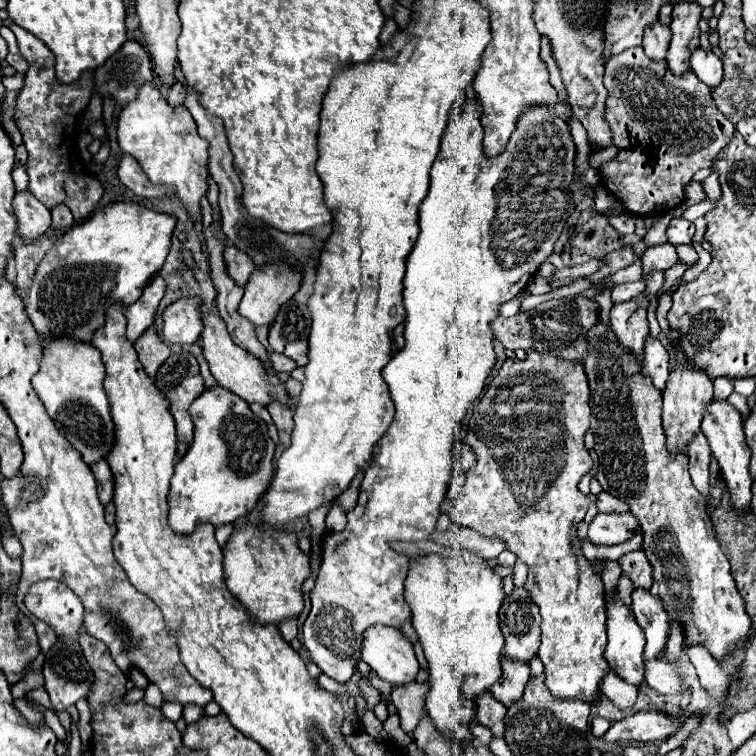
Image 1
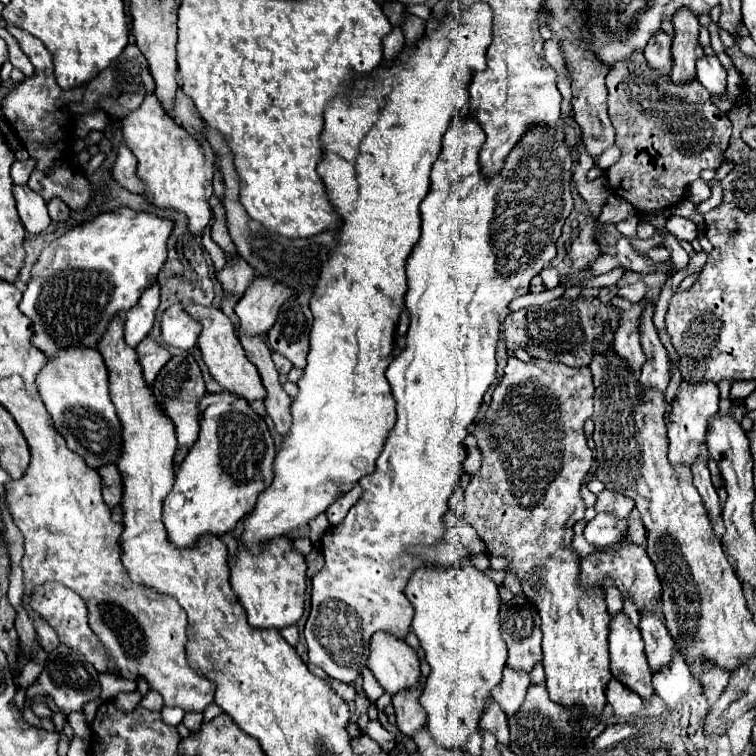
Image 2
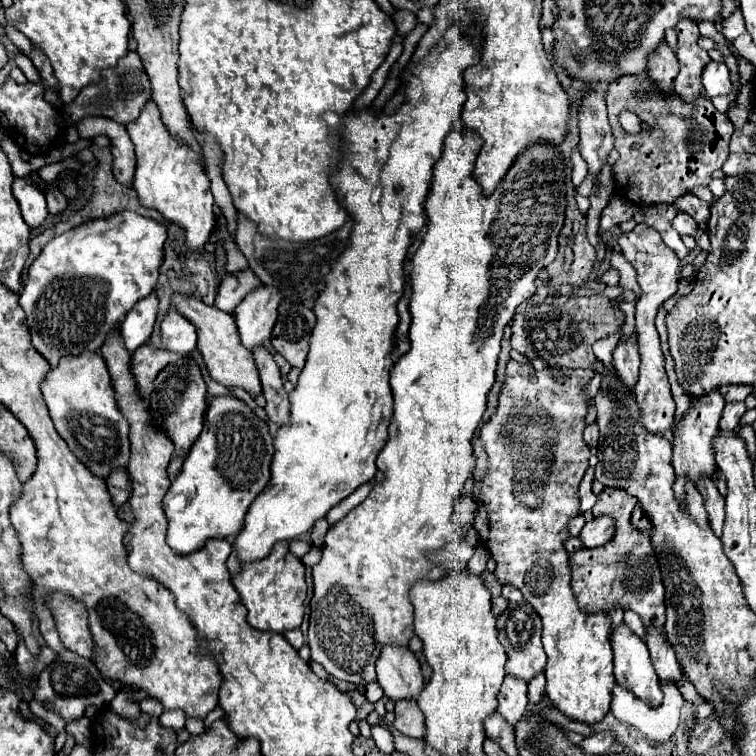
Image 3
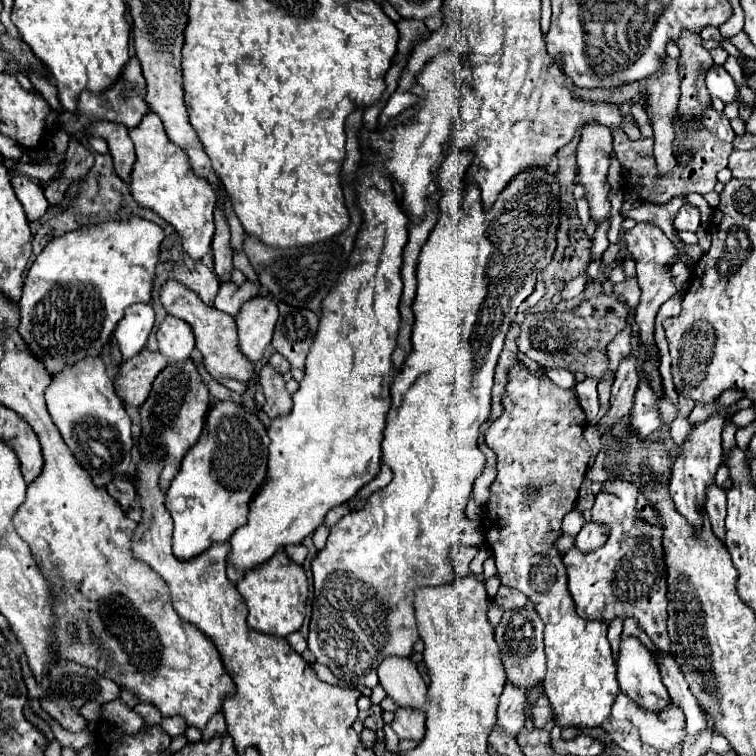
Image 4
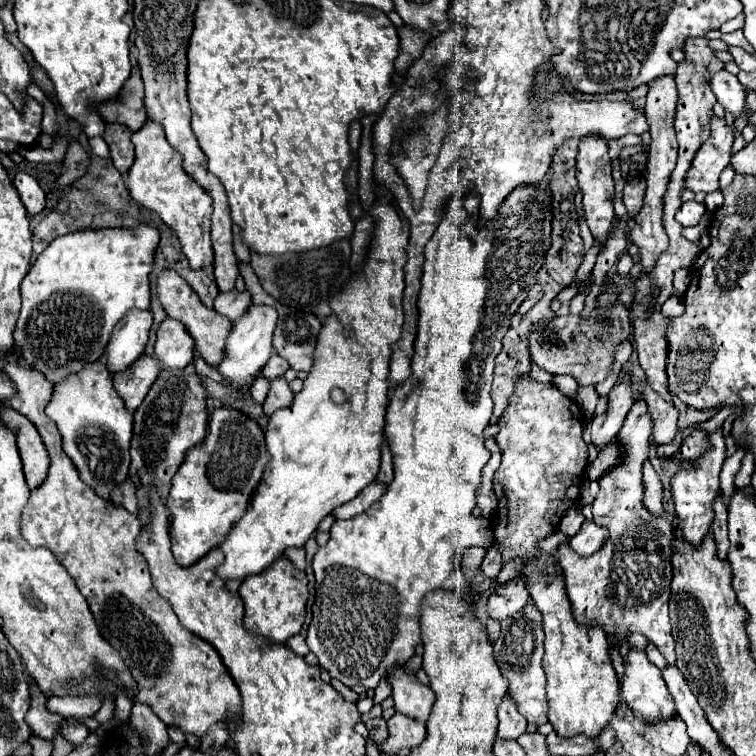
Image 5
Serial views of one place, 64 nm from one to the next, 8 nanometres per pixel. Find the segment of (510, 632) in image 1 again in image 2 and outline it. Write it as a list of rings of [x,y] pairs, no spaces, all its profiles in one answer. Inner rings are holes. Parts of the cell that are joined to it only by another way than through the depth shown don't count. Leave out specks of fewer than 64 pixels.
[[[524,594],[512,596],[500,606],[500,628],[508,646],[508,662],[514,670],[530,672],[542,660],[540,616]]]

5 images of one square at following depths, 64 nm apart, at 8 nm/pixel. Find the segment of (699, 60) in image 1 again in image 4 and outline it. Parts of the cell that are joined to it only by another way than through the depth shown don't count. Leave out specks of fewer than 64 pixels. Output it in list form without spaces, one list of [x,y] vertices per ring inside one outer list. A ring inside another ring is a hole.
[[[714,66],[710,72],[706,72],[706,88],[712,98],[720,98],[726,104],[732,102],[738,94],[738,88],[732,80],[732,76],[724,70],[724,66]]]

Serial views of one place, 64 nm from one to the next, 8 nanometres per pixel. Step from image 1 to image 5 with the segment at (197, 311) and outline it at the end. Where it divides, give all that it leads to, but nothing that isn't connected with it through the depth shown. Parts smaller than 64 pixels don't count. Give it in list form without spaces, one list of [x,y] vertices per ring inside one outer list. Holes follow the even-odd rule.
[[[166,318],[158,328],[156,358],[164,368],[184,368],[194,356],[194,340],[180,320]]]

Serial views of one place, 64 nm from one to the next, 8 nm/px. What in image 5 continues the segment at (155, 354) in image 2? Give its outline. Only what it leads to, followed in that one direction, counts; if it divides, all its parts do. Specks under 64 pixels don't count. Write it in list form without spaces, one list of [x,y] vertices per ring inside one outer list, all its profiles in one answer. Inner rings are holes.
[[[144,354],[136,362],[132,362],[126,370],[114,374],[114,388],[130,412],[134,412],[142,404],[146,392],[150,390],[160,370],[162,366],[158,364],[156,356]]]

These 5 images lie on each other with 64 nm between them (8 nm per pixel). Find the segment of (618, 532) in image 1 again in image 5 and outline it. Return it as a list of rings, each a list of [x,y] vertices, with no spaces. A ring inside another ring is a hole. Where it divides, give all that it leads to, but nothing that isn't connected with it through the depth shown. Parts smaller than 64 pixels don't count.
[[[584,522],[580,532],[570,538],[570,546],[580,556],[590,556],[598,552],[606,540],[608,540],[608,530],[604,526],[598,526],[594,522]]]

